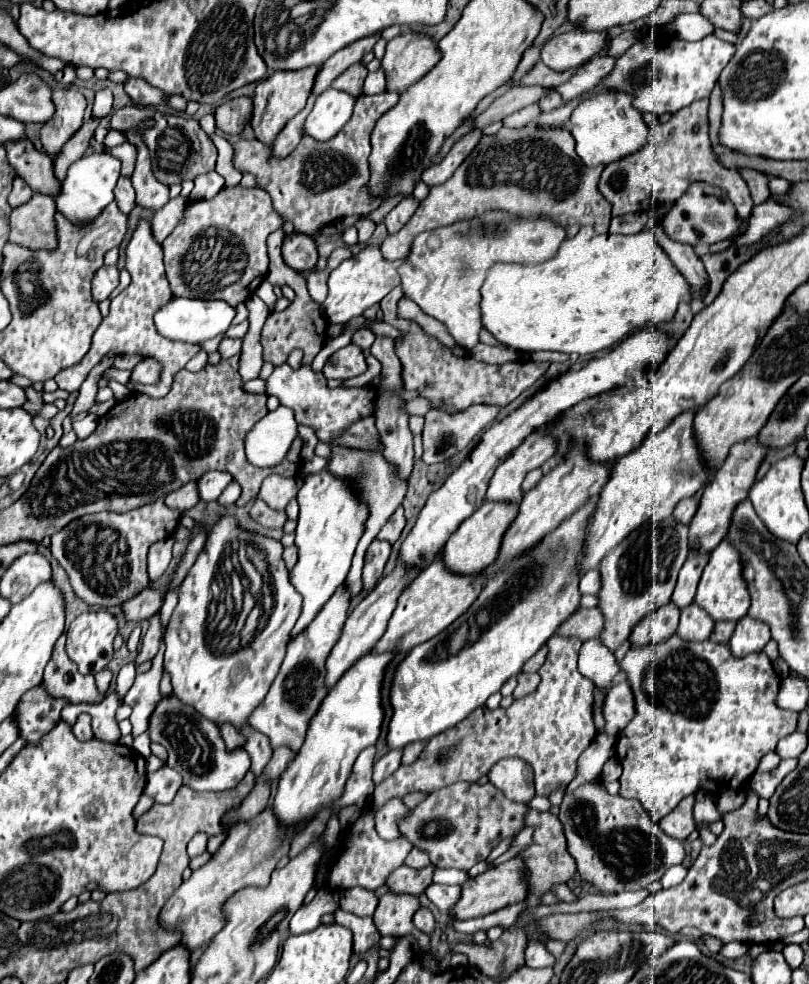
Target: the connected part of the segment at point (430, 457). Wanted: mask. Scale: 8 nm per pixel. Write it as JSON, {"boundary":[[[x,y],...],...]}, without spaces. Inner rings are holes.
{"boundary":[[[469,406],[467,410],[445,414],[441,410],[429,410],[425,414],[425,426],[423,426],[423,462],[425,464],[437,464],[445,462],[457,452],[461,452],[481,430],[485,430],[499,414],[501,408],[495,406]]]}

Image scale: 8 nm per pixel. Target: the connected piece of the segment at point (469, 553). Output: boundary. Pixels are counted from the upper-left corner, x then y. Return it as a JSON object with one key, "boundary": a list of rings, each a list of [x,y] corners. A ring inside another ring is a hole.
{"boundary":[[[485,500],[483,506],[473,516],[463,520],[447,540],[445,554],[443,554],[443,562],[447,564],[447,568],[455,574],[473,574],[477,570],[491,566],[499,556],[503,534],[507,532],[507,528],[517,516],[517,508],[519,504],[495,504]]]}

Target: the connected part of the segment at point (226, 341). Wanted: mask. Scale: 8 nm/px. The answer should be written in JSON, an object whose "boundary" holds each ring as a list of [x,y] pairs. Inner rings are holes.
{"boundary":[[[225,336],[225,338],[221,340],[217,352],[221,354],[221,358],[229,358],[229,356],[233,356],[233,354],[239,354],[239,352],[241,352],[241,340],[233,340],[233,338],[227,338],[227,336]]]}

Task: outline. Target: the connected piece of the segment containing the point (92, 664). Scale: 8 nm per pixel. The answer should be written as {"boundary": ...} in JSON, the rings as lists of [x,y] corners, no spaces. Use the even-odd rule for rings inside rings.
{"boundary":[[[105,612],[79,614],[67,630],[67,656],[79,666],[81,674],[97,674],[113,656],[117,620]]]}

